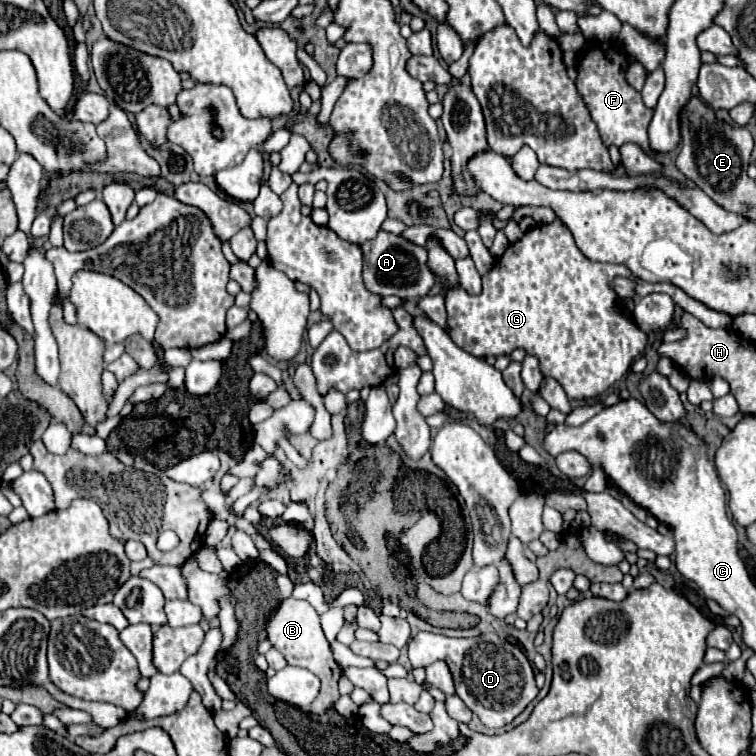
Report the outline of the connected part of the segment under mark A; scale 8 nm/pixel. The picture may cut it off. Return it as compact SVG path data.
M381 230L377 238L361 244L361 252L363 252L363 282L367 290L373 294L379 294L379 296L395 294L399 298L419 298L419 296L427 296L437 282L435 274L427 268L427 250L423 246L411 244L401 236Z

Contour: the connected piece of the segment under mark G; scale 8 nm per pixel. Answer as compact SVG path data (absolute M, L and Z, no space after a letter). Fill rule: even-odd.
M555 218L555 222L551 224L539 224L539 226L533 226L527 230L527 234L511 244L505 254L495 262L493 270L489 274L483 276L483 292L477 294L477 296L471 296L467 294L463 288L453 288L447 292L447 298L445 298L445 304L447 304L447 320L449 320L449 336L451 340L463 348L465 352L473 354L473 356L479 356L479 358L485 358L485 356L499 356L499 354L511 354L515 348L523 348L529 356L535 356L539 360L539 368L543 372L545 378L555 378L567 392L567 396L571 400L589 400L589 398L597 398L601 396L611 384L615 384L623 374L627 374L627 370L631 368L634 358L637 358L639 354L645 352L645 344L647 344L647 336L643 336L643 332L633 324L631 318L627 318L623 312L619 312L617 308L617 294L613 292L611 288L611 278L615 276L625 276L625 278L631 278L635 282L635 288L643 288L643 292L657 292L659 290L659 284L649 284L649 282L643 282L641 278L633 276L631 270L623 264L611 264L611 262L591 262L587 260L579 248L575 246L575 240L571 236L571 232L563 226L563 222L559 218Z

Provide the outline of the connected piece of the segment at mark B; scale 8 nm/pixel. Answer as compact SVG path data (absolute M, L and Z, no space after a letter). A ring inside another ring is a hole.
M287 598L277 608L275 616L267 622L267 638L271 640L273 648L277 648L285 656L289 666L307 668L309 672L313 672L321 680L321 692L315 698L315 702L311 704L311 712L313 714L323 714L325 710L329 710L339 700L337 680L341 678L343 670L333 658L331 646L329 646L327 638L323 634L323 628L321 628L321 622L319 622L319 614L315 612L315 608L311 604L307 604L305 600Z

